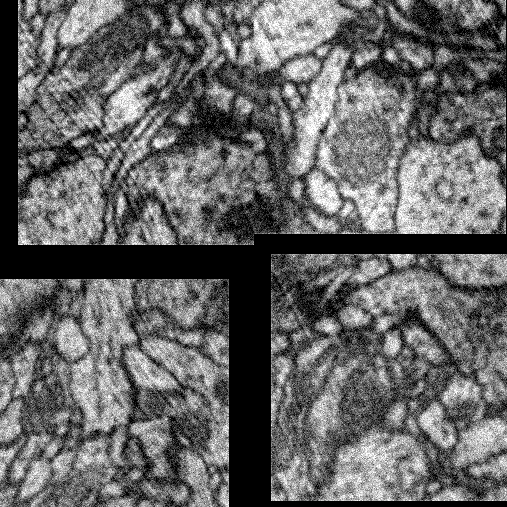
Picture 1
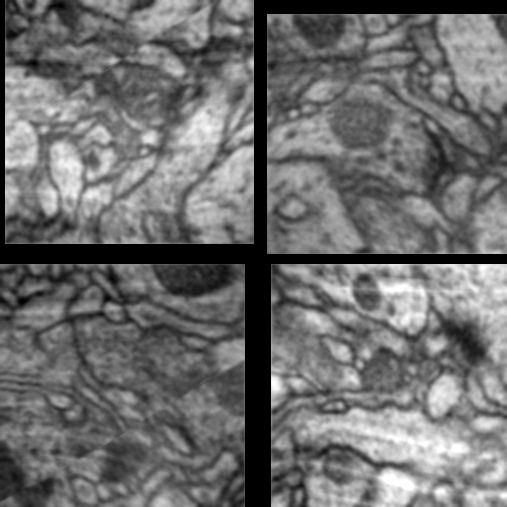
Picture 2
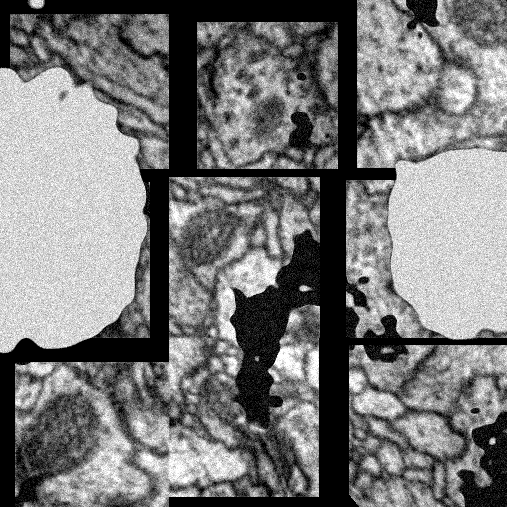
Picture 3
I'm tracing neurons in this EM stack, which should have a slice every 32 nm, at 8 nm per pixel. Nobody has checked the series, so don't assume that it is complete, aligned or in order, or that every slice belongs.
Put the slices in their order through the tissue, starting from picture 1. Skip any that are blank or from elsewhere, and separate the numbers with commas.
1, 2, 3

